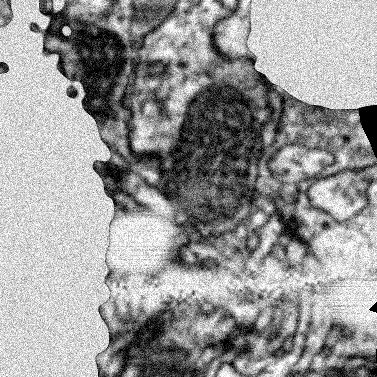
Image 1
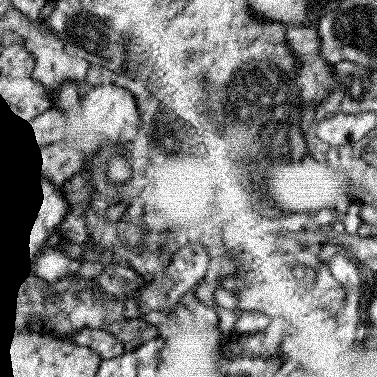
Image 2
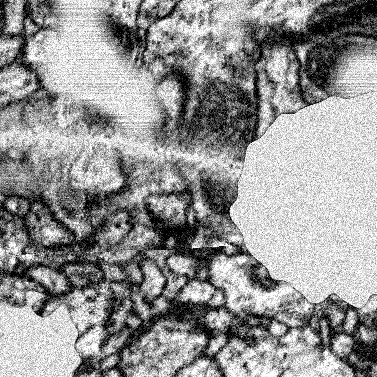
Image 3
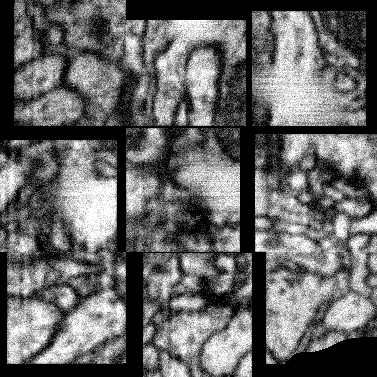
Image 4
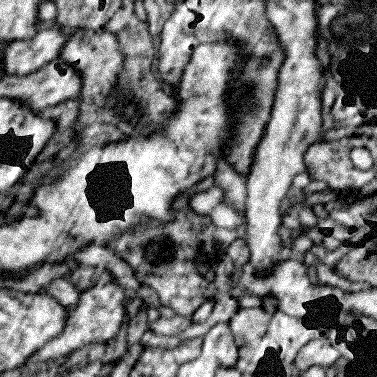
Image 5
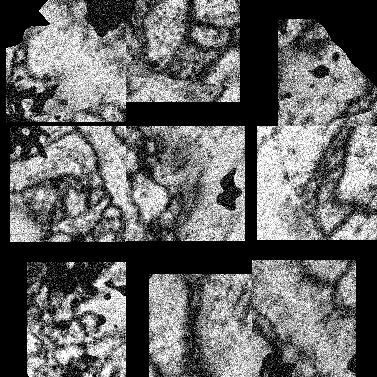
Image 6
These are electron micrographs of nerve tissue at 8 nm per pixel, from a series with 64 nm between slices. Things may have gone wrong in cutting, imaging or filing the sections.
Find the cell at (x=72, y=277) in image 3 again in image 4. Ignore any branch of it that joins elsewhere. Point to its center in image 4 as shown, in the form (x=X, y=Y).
(x=91, y=284)

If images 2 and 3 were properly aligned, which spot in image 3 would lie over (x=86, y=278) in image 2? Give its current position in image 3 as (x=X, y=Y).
(x=9, y=217)

